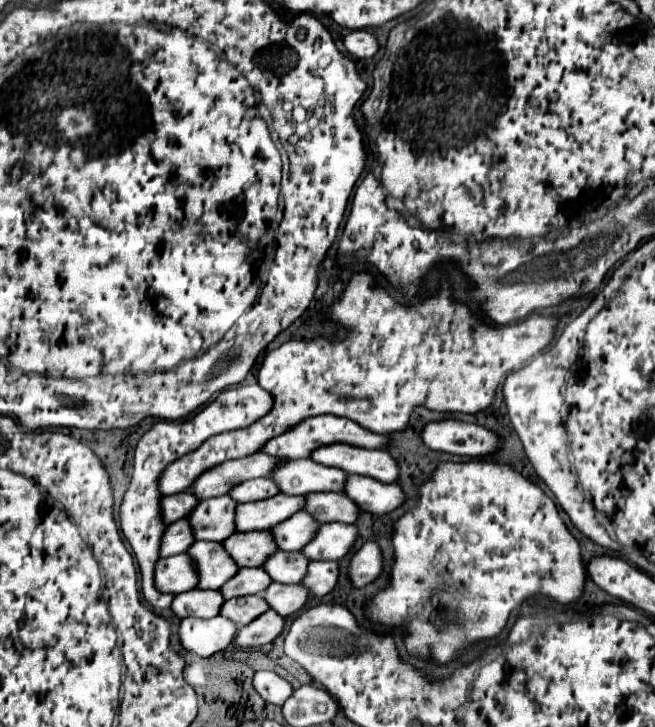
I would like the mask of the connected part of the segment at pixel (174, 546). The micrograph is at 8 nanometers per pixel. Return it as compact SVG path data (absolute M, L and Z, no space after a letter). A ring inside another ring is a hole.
M179 519L175 523L171 523L163 535L163 543L161 543L161 557L169 557L169 555L179 555L185 553L187 547L191 547L191 543L195 543L191 525L187 523L187 519Z

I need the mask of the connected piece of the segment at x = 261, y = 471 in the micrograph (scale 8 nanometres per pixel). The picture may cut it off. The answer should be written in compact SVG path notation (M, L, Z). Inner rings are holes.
M255 453L243 459L235 459L235 461L227 461L221 463L219 467L213 467L211 471L205 471L191 487L191 493L197 499L209 499L209 497L219 497L219 495L227 495L235 485L249 481L249 479L257 479L257 477L271 477L271 473L275 471L275 467L287 461L283 459L275 459L267 453Z

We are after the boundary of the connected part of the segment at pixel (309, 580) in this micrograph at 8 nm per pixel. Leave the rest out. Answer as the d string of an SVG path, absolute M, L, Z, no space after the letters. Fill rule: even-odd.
M313 561L309 563L309 573L303 579L303 585L309 587L315 597L323 597L335 589L337 581L339 581L337 561Z

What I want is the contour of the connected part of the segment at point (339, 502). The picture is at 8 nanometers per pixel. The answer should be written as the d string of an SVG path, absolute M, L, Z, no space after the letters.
M309 493L305 509L319 519L319 523L355 523L361 513L359 505L345 493Z

